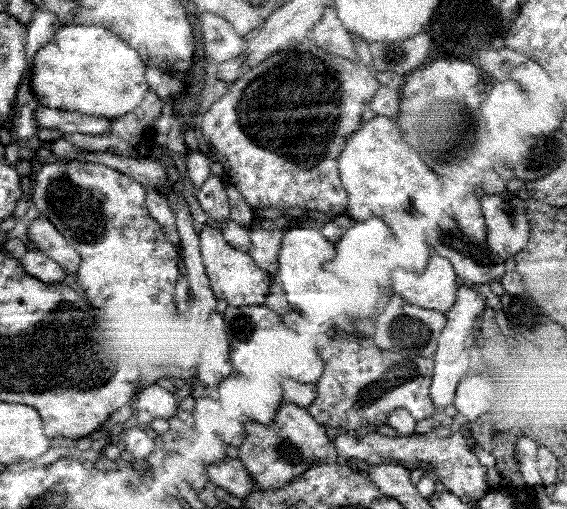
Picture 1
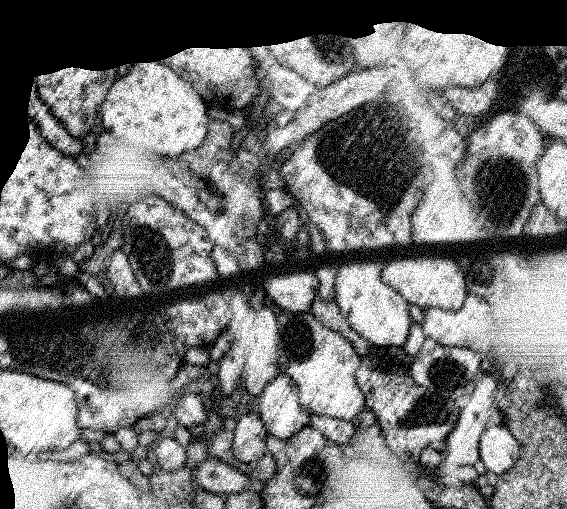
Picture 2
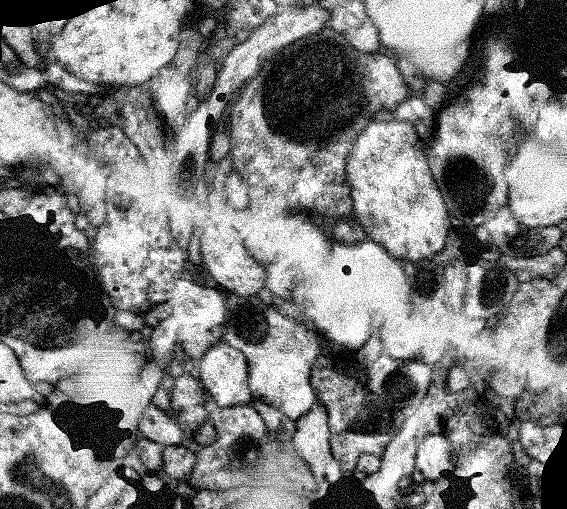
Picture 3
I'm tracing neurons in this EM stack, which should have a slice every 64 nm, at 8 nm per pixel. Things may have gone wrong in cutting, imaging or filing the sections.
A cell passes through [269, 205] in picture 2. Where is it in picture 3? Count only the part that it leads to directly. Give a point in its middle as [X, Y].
[219, 145]

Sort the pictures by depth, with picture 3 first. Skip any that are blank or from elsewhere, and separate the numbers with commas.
3, 2, 1

